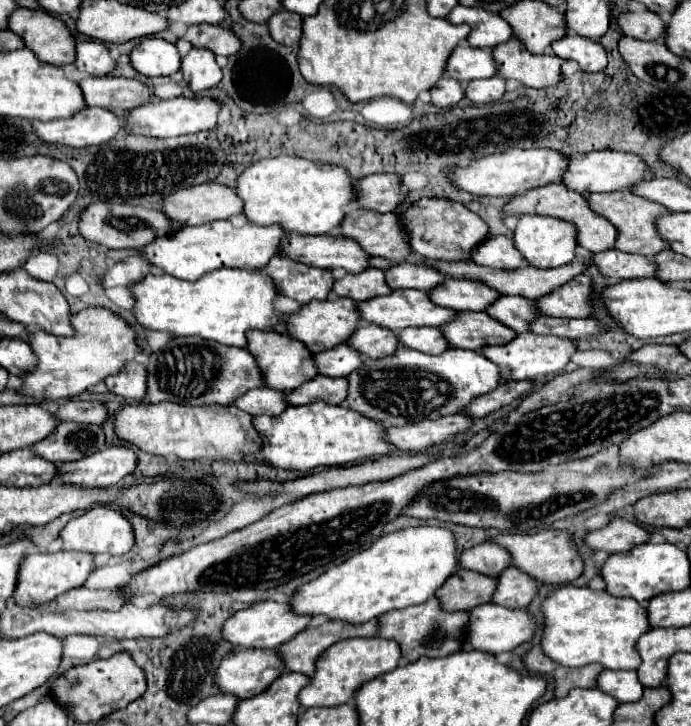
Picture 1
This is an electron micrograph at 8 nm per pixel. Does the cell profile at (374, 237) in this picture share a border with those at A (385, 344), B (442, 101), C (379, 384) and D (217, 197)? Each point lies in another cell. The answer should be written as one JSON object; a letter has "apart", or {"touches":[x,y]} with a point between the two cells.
{"A":"apart","B":"apart","C":"apart","D":"apart"}

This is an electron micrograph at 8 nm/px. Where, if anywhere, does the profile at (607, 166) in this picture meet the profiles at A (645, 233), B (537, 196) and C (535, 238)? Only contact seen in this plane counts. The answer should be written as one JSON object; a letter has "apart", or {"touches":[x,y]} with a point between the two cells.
{"A":{"touches":[606,191]},"B":{"touches":[571,189]},"C":"apart"}

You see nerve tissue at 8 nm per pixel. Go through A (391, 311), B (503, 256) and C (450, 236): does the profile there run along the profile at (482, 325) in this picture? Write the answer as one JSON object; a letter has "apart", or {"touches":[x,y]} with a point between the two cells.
{"A":{"touches":[447,322]},"B":"apart","C":"apart"}

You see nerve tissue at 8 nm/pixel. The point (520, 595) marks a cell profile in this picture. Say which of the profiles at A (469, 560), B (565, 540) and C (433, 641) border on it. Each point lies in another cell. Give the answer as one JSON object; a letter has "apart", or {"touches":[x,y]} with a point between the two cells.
{"A":{"touches":[503,570]},"B":{"touches":[528,573]},"C":"apart"}

